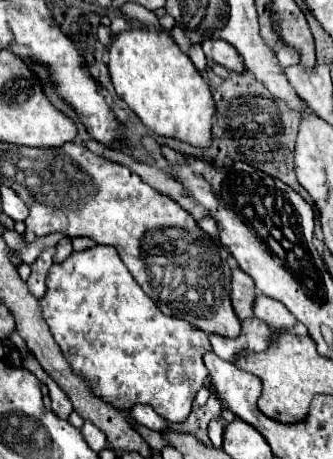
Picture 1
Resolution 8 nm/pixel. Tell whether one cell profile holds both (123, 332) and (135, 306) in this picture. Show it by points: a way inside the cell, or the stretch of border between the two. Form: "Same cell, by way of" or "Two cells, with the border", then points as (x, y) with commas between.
Same cell, by way of (123, 319)

